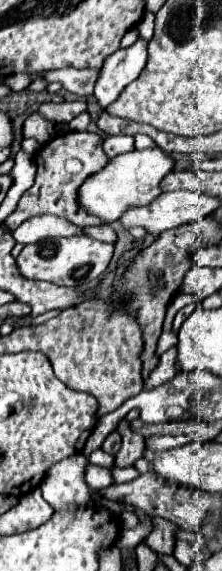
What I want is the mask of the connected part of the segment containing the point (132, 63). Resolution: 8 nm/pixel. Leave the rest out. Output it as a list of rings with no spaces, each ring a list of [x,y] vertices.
[[[138,39],[132,47],[118,49],[104,61],[100,79],[94,87],[94,97],[102,109],[116,101],[126,85],[130,85],[140,75],[146,65],[146,45],[146,41]]]

